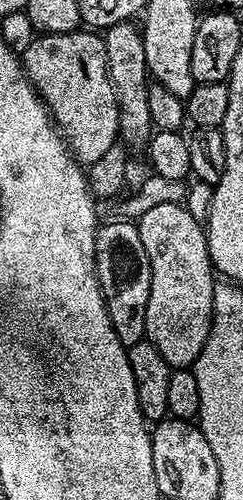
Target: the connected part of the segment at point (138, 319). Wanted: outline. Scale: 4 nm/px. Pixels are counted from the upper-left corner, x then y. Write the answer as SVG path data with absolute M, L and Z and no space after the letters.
M103 222L98 229L94 256L98 280L106 298L106 308L120 341L126 348L143 342L146 339L146 314L148 297L152 289L152 273L148 253L144 253L144 245L140 242L137 226L133 222Z

